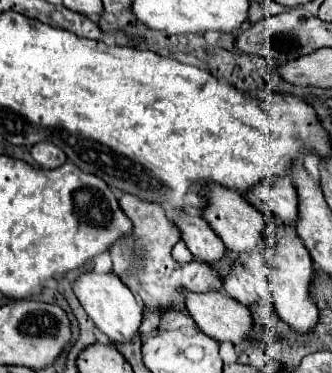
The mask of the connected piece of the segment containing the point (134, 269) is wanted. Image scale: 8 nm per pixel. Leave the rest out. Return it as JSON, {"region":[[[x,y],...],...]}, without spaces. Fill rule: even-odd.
{"region":[[[125,193],[119,197],[119,207],[131,219],[133,233],[109,249],[111,257],[113,257],[113,273],[119,275],[119,279],[123,279],[123,283],[127,283],[127,287],[131,291],[135,291],[137,297],[141,297],[145,307],[155,307],[155,309],[169,307],[169,305],[185,307],[183,297],[177,287],[187,287],[193,291],[209,291],[211,287],[223,289],[221,275],[217,275],[205,263],[191,261],[191,263],[179,267],[179,263],[175,263],[175,259],[171,259],[171,247],[180,240],[180,231],[165,215],[165,211],[161,209],[159,203],[143,201],[135,195]],[[133,249],[141,249],[141,263],[133,261]]]}

